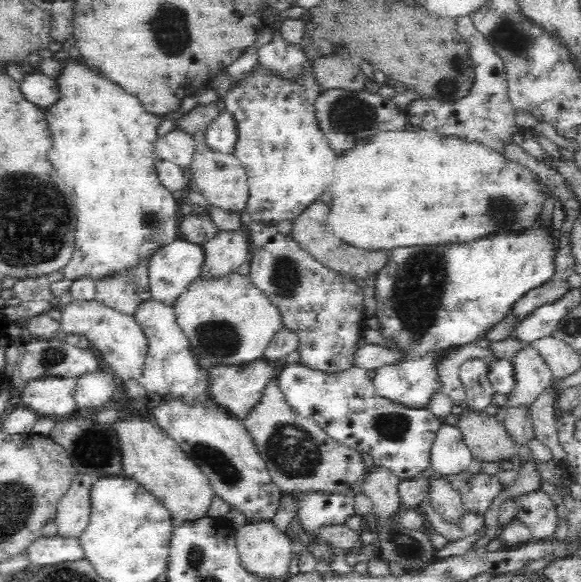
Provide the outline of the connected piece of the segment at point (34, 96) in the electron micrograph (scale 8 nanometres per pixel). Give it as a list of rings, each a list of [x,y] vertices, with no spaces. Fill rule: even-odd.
[[[44,73],[26,75],[21,82],[23,95],[42,110],[55,108],[63,97],[60,79],[49,77]]]

